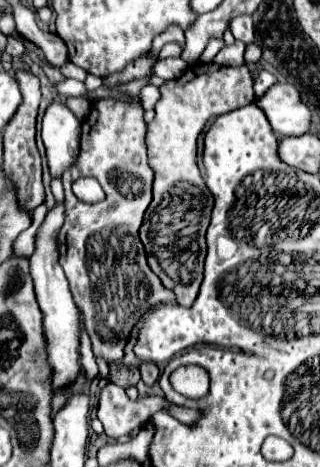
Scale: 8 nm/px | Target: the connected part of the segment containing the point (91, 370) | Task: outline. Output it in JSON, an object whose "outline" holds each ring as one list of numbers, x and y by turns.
{"outline":[[82,325,82,347,80,347,80,353,82,353,82,367,84,367,84,373,86,373,86,379,92,381,94,377,98,377,98,365,96,365,96,359,92,355,92,349,90,349,90,339,84,333,84,325]]}

